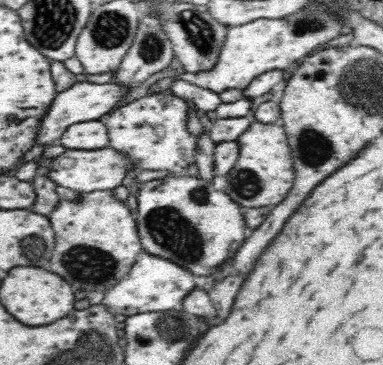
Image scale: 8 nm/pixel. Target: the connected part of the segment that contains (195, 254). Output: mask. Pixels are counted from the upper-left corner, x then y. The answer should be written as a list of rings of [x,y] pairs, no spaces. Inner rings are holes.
[[[186,173],[179,176],[168,174],[162,179],[152,179],[143,183],[137,196],[137,204],[136,219],[140,240],[144,244],[143,250],[162,258],[170,258],[200,276],[214,274],[214,270],[220,264],[230,260],[248,232],[248,226],[246,226],[244,214],[240,212],[241,206],[238,202],[234,202],[226,191],[216,189],[212,180],[190,176]]]

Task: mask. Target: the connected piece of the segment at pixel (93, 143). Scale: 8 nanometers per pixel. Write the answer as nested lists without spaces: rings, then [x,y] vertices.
[[[102,121],[80,122],[70,126],[58,143],[66,149],[98,150],[110,145],[110,137]]]

